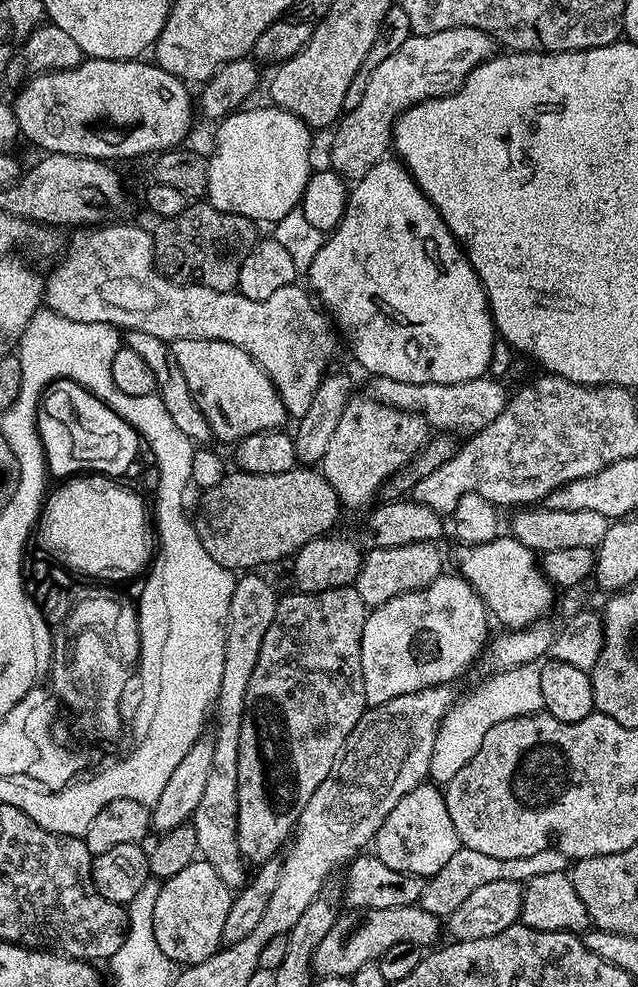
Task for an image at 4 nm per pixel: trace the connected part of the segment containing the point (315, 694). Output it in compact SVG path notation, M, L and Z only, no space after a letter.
M355 586L335 588L325 592L292 590L289 596L279 597L274 610L274 622L270 622L270 630L266 630L266 638L262 638L262 650L258 650L258 663L254 665L250 686L246 686L246 710L242 718L242 736L238 738L238 830L236 833L238 834L238 850L249 865L265 864L277 855L276 851L280 847L280 851L285 847L306 802L310 802L314 790L318 790L318 786L326 782L326 774L330 774L330 770L336 764L336 759L340 757L346 738L364 717L368 699L362 678L362 626L366 626L369 611Z

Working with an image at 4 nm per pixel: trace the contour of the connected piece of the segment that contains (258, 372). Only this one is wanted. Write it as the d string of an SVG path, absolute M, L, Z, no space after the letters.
M182 338L171 341L174 358L178 358L178 367L190 386L190 394L198 402L206 422L210 422L213 437L218 441L235 442L250 434L271 432L285 427L284 420L289 419L282 398L270 378L238 346L230 342L203 340L202 338Z

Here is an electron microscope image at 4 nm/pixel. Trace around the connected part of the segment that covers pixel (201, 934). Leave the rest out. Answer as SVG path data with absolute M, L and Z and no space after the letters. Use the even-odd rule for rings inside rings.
M202 858L190 862L179 874L174 874L160 885L158 902L154 902L154 939L173 965L187 966L206 962L222 947L226 914L230 914L233 889L218 878L214 866Z

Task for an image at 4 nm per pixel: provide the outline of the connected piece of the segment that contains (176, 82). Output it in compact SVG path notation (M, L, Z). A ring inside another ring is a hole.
M86 58L81 64L78 66L74 66L70 70L58 70L57 72L44 72L41 76L36 76L34 79L29 80L27 84L23 85L19 89L20 92L16 96L16 100L14 99L14 111L16 114L16 121L18 122L18 126L20 127L20 136L23 139L33 140L34 143L37 144L38 147L44 148L45 153L49 152L57 152L58 154L70 154L71 156L85 156L86 158L90 158L91 160L102 160L105 162L117 162L116 160L132 160L135 156L148 156L151 157L153 154L159 154L161 152L168 151L169 148L179 148L181 145L185 143L184 140L188 136L188 131L192 128L192 108L194 112L194 96L192 96L188 91L190 91L189 85L185 83L183 80L179 80L174 74L170 74L166 70L162 70L158 67L158 65L154 62L148 62L148 64L143 64L145 61L143 59L137 58L135 60L94 60L91 58Z

